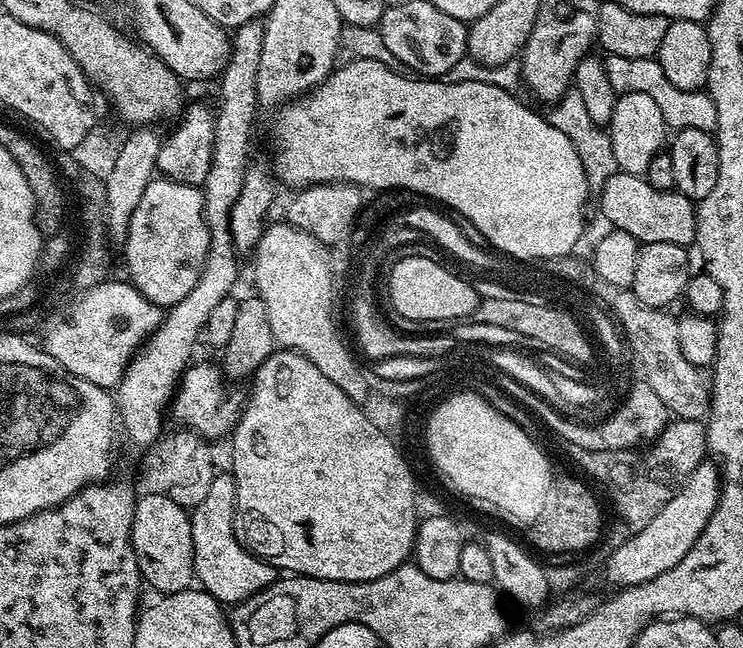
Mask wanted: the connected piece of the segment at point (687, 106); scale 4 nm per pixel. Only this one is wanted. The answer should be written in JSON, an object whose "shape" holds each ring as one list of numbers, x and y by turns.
{"shape":[[608,56,604,60,606,78,610,78,610,86,618,94,646,94,662,110,662,118,667,122,669,129,679,130,706,130,715,133,718,122,718,110,714,110,714,102,707,91,678,90,666,73,662,70,659,60,655,58,622,58,621,56]]}

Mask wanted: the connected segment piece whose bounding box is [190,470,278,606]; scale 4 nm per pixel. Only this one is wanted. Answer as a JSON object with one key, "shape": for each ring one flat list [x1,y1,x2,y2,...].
{"shape":[[231,471,216,474,206,498,191,509,192,537,194,538,194,570,199,587,209,592,221,605,235,606,261,592,267,584,277,579,277,569,267,560,252,555,238,542,232,519,236,509,236,483]]}

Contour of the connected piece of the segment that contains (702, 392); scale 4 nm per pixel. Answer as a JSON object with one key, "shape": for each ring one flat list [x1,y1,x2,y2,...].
{"shape":[[620,290,613,296,616,297,612,300,612,306,610,305,611,315,618,321,631,355,636,355,640,359,640,368,644,371,643,383,648,384,650,390,654,390,654,394,658,394,658,398,662,398,662,402,668,407,669,413,673,417,681,420,703,421,707,417,710,407,710,388,705,377,704,380,700,377,703,376,701,369,695,368,693,364,686,362,686,358,682,358,682,346,678,346,677,317,675,315,664,316,668,314,661,309,651,308,640,303,640,299,631,290]]}

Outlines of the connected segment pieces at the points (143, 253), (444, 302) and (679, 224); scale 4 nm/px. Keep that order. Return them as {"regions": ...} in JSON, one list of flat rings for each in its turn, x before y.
{"regions":[[[153,178,150,186,146,186,146,194,142,194,142,202,134,206,134,214,130,218,128,236,122,242,124,260,128,263,127,279,150,302,154,302,162,310,174,307,194,286,200,277,202,266,206,262,206,254,210,246,210,234,204,217,204,193,197,185,174,182,167,178]],[[410,254,396,260,386,280,386,300,404,320,464,320,473,315,478,303,476,288,468,280,455,276,448,266,423,254]],[[617,171,606,180,598,201,600,212,612,228,630,234,641,244,670,242,691,245,694,240,694,201,675,190,654,190,644,176]]]}

